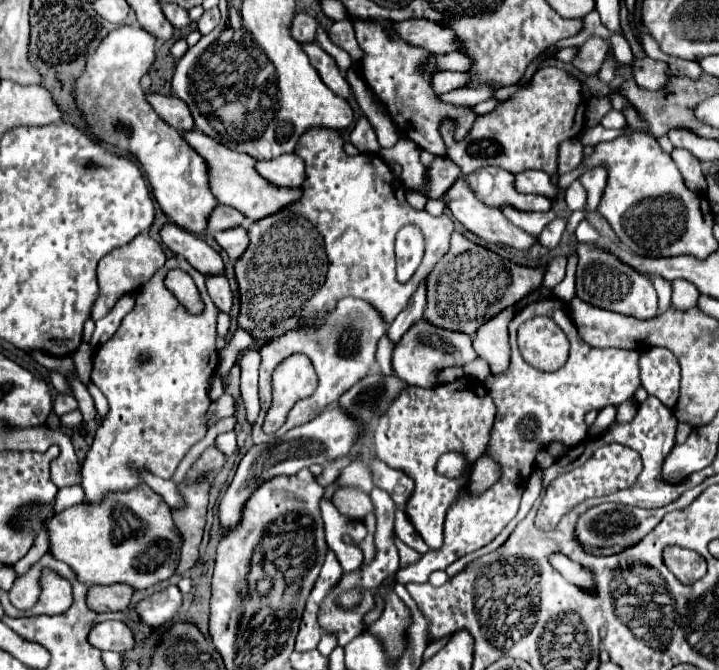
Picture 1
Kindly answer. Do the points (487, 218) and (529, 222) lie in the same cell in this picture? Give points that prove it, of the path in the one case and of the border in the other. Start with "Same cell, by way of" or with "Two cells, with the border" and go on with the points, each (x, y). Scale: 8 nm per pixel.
Two cells, with the border (502, 210), (502, 213), (514, 225), (517, 225), (526, 233), (529, 233), (530, 235), (533, 235), (534, 237), (538, 238)

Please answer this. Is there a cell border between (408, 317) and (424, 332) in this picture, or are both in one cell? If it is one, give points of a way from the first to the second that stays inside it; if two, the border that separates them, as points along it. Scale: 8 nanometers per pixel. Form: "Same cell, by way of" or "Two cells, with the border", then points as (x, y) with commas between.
Two cells, with the border (393, 346), (400, 342), (400, 339), (410, 330), (410, 327), (413, 327), (418, 321), (422, 320)

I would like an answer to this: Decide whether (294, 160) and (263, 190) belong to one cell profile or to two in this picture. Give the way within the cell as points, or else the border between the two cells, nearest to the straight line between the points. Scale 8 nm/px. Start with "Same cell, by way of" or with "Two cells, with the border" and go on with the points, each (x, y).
Two cells, with the border (257, 161), (258, 173), (262, 175), (263, 178), (266, 178), (268, 181), (270, 181), (270, 183), (273, 183), (275, 186), (278, 187), (302, 188)

